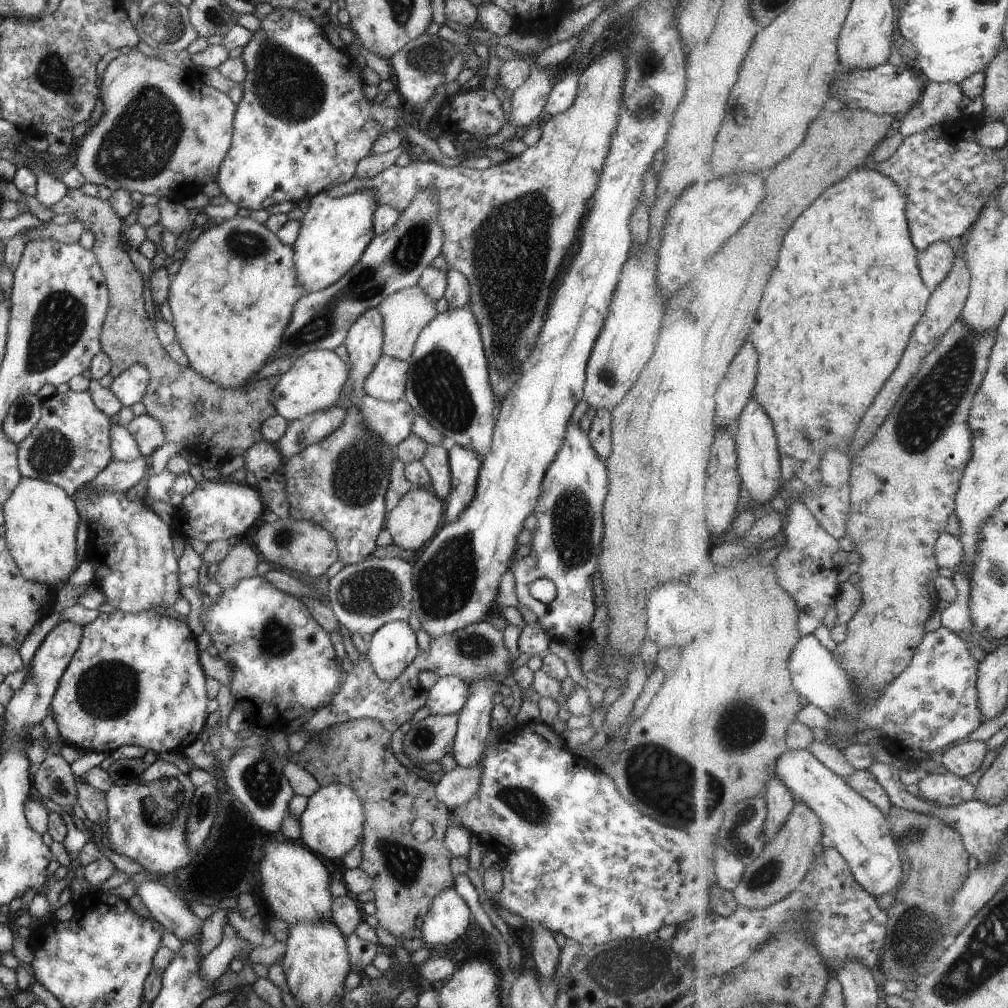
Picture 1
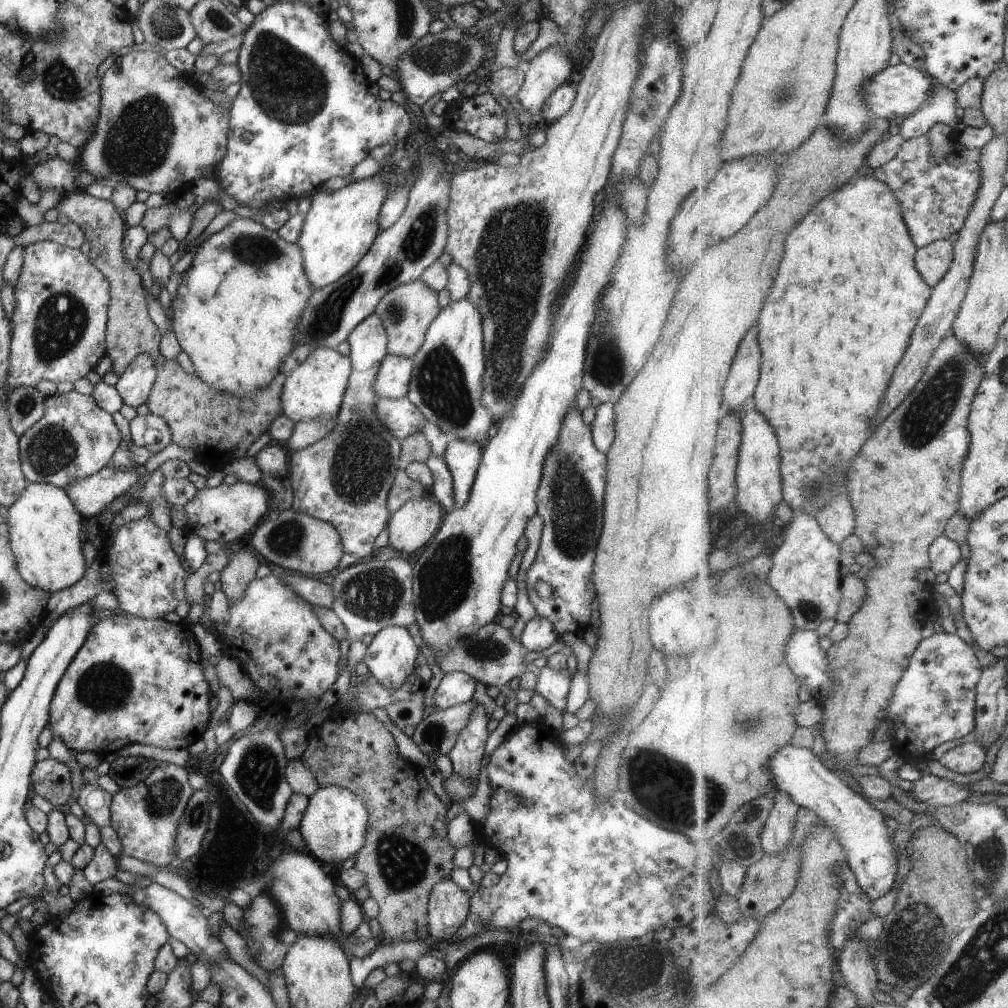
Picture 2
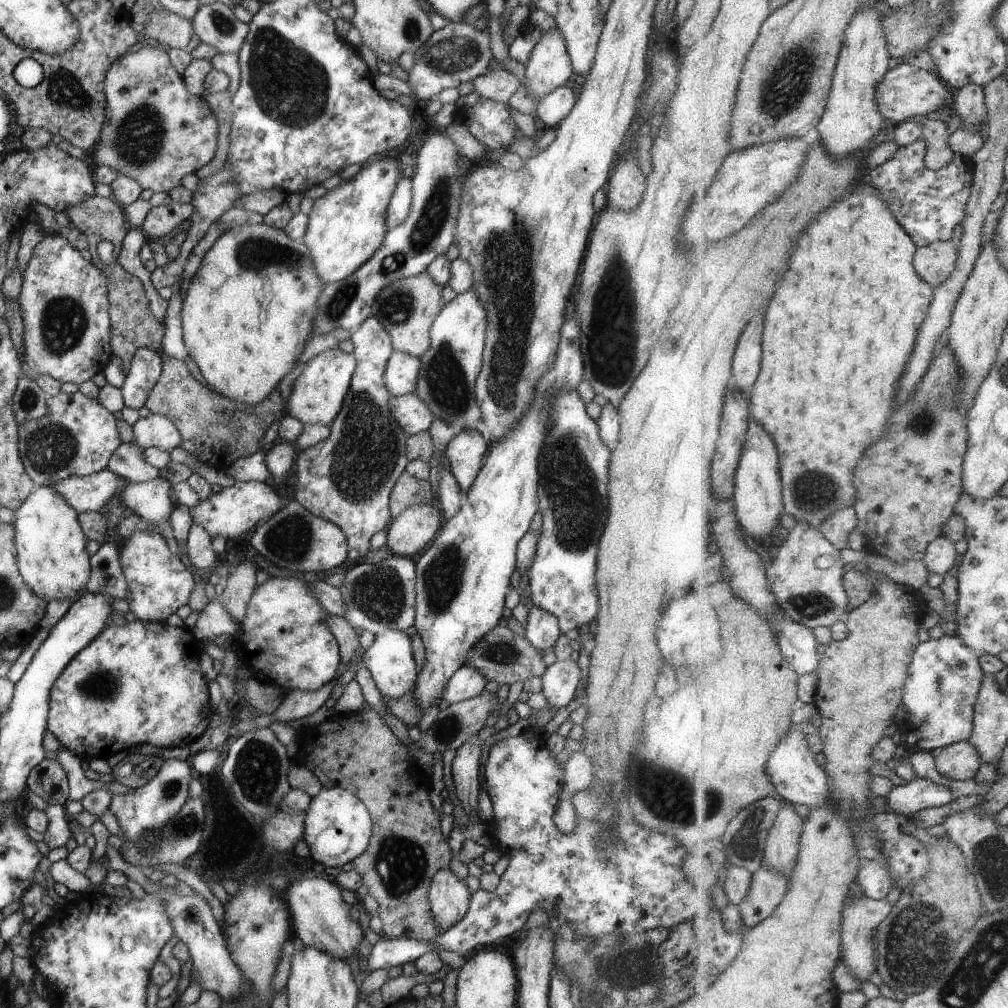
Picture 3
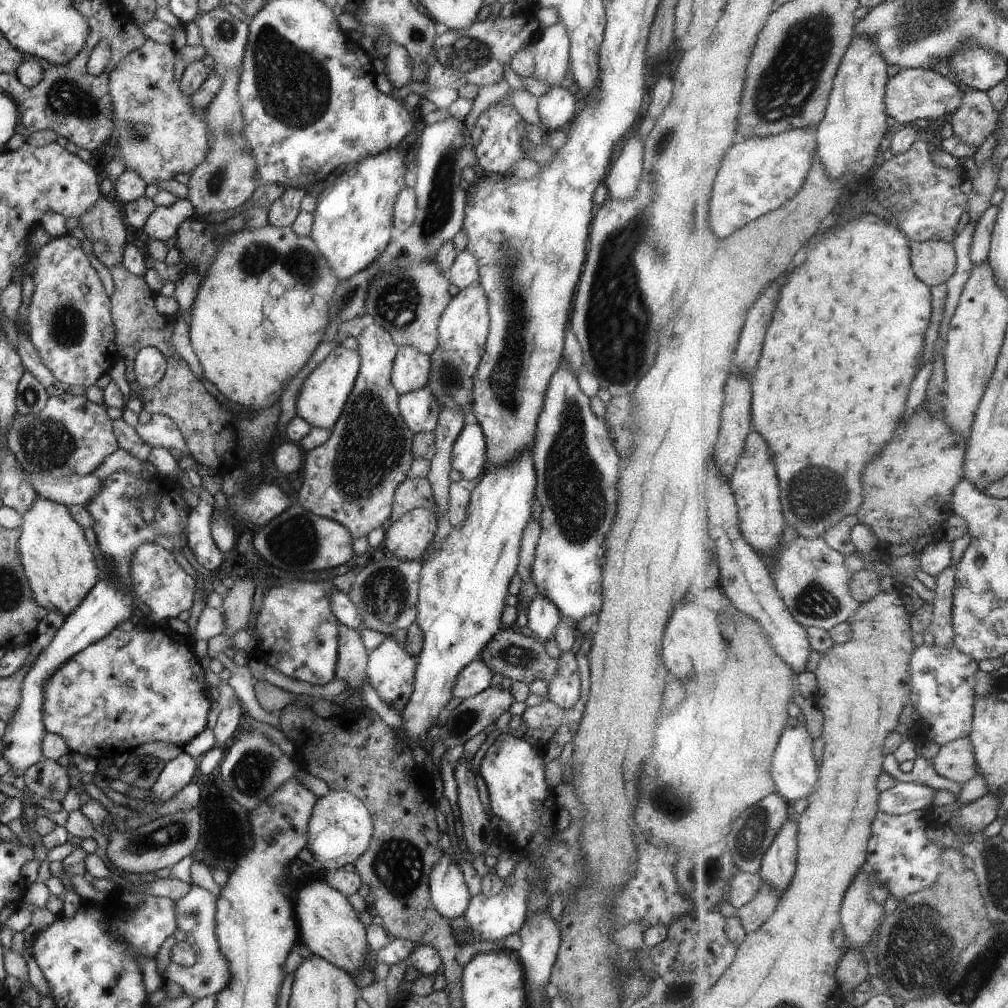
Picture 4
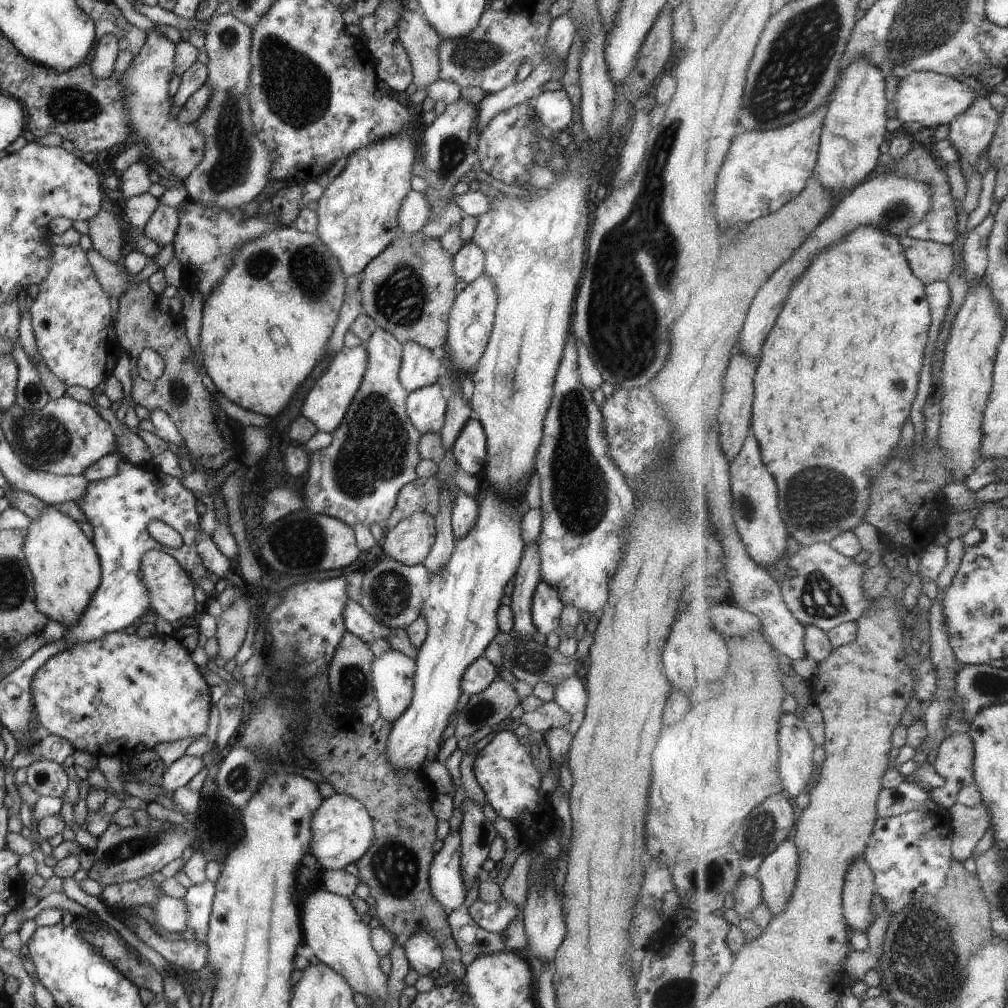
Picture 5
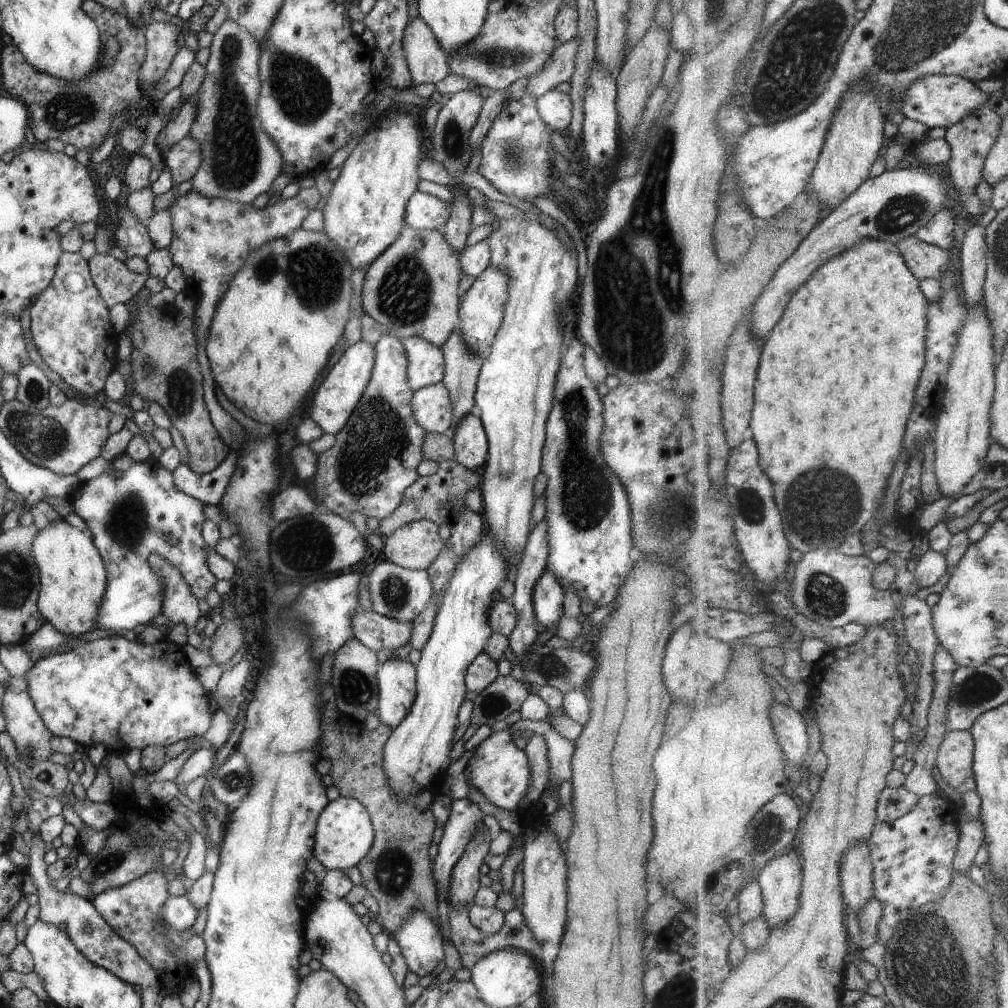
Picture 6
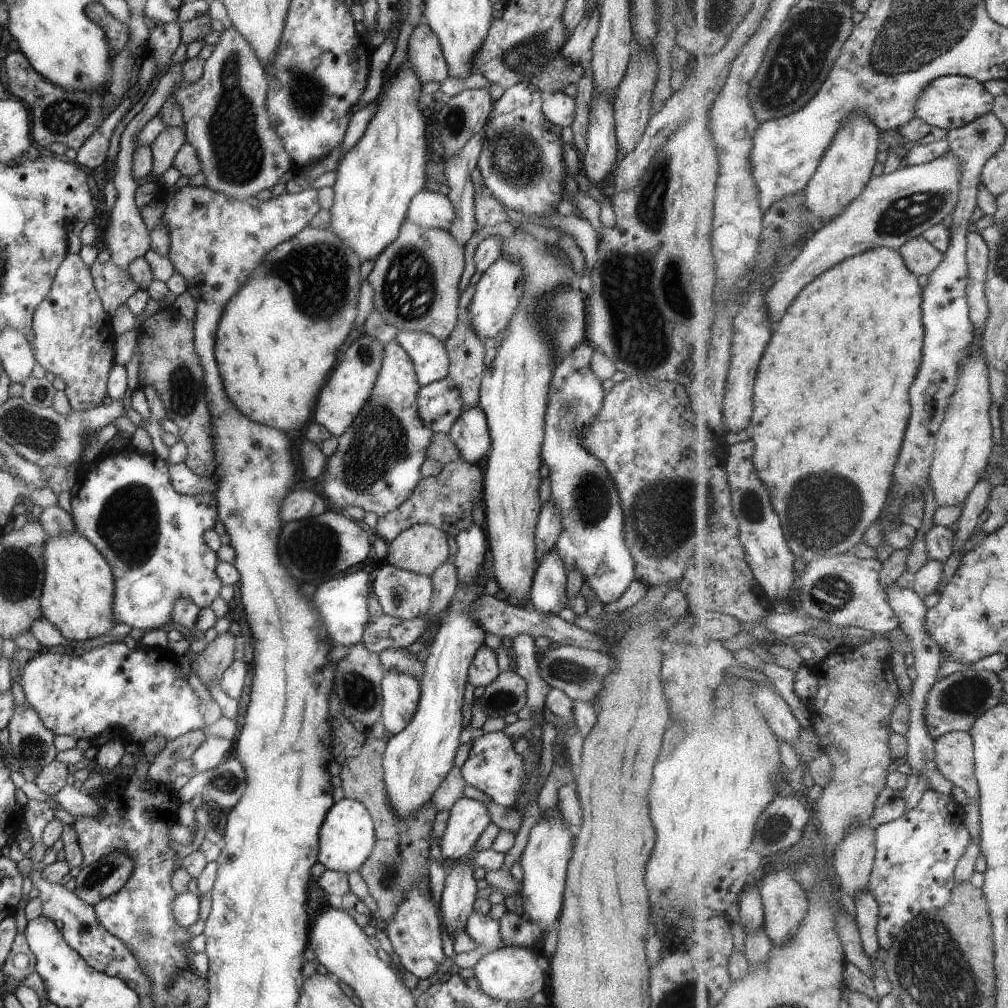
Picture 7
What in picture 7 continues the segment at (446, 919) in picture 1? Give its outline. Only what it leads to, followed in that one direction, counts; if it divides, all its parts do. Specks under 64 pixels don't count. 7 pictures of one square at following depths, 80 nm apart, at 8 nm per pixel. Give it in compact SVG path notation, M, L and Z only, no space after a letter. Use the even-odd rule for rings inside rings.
M459 798L448 811L447 824L439 843L445 860L458 859L471 851L489 822L489 812L481 801Z

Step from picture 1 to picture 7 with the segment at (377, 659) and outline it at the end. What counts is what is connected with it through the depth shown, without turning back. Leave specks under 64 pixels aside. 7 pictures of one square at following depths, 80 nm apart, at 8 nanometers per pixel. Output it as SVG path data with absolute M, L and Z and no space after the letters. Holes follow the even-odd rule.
M385 672L380 684L382 709L380 722L390 735L403 730L415 712L420 686L407 673Z

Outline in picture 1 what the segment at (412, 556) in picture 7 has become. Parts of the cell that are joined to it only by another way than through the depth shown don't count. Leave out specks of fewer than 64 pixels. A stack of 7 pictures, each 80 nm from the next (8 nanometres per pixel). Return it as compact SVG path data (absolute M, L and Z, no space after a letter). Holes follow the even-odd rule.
M423 487L406 492L388 513L384 527L389 531L392 544L405 550L421 548L437 530L443 519L444 503Z

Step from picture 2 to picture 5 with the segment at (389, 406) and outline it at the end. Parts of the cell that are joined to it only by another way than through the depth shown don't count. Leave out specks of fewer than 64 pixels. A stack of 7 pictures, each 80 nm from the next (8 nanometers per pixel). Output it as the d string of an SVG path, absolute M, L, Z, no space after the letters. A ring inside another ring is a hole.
M439 383L418 388L408 393L405 408L416 431L438 433L444 423L446 393Z

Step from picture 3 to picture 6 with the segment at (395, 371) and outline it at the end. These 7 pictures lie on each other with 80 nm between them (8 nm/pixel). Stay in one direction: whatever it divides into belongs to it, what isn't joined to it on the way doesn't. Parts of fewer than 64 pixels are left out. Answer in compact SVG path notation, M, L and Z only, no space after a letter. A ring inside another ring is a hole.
M418 336L399 338L407 357L407 386L412 391L436 383L444 375L444 358L440 347Z

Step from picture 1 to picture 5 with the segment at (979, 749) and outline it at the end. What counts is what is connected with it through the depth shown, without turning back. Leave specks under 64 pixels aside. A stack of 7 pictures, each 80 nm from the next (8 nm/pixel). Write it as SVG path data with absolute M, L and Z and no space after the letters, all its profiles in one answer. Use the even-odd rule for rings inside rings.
M968 733L949 735L938 748L933 765L955 792L975 783L974 754L974 740Z

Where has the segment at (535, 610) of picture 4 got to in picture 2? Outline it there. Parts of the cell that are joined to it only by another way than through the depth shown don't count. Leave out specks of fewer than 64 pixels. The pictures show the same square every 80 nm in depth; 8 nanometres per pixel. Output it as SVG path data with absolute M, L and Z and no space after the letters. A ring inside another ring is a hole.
M537 615L525 624L519 639L526 652L548 653L560 644L559 636L554 632L551 622Z

